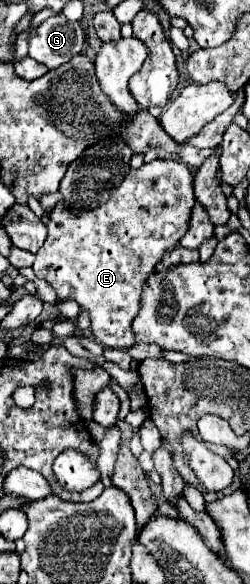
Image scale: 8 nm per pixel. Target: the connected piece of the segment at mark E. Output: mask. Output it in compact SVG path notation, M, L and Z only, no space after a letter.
M156 159L152 163L144 163L140 169L132 169L120 187L112 191L112 197L96 211L84 213L80 217L62 217L56 215L54 209L46 225L48 237L38 249L32 269L40 279L52 285L60 301L72 299L90 313L92 333L100 345L130 349L136 343L130 325L142 305L142 289L150 273L154 273L156 263L162 261L166 251L174 249L174 245L180 243L182 235L190 227L190 213L194 209L194 203L194 175L186 165L172 159Z

